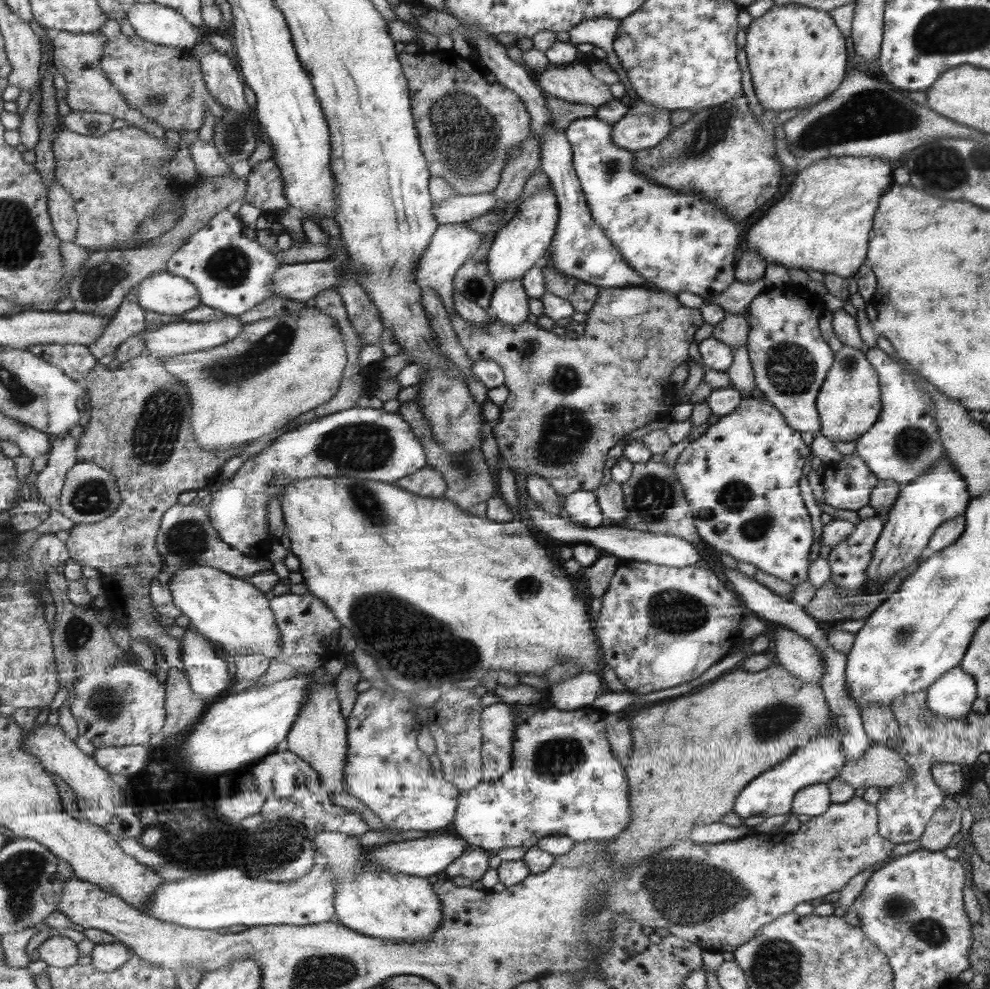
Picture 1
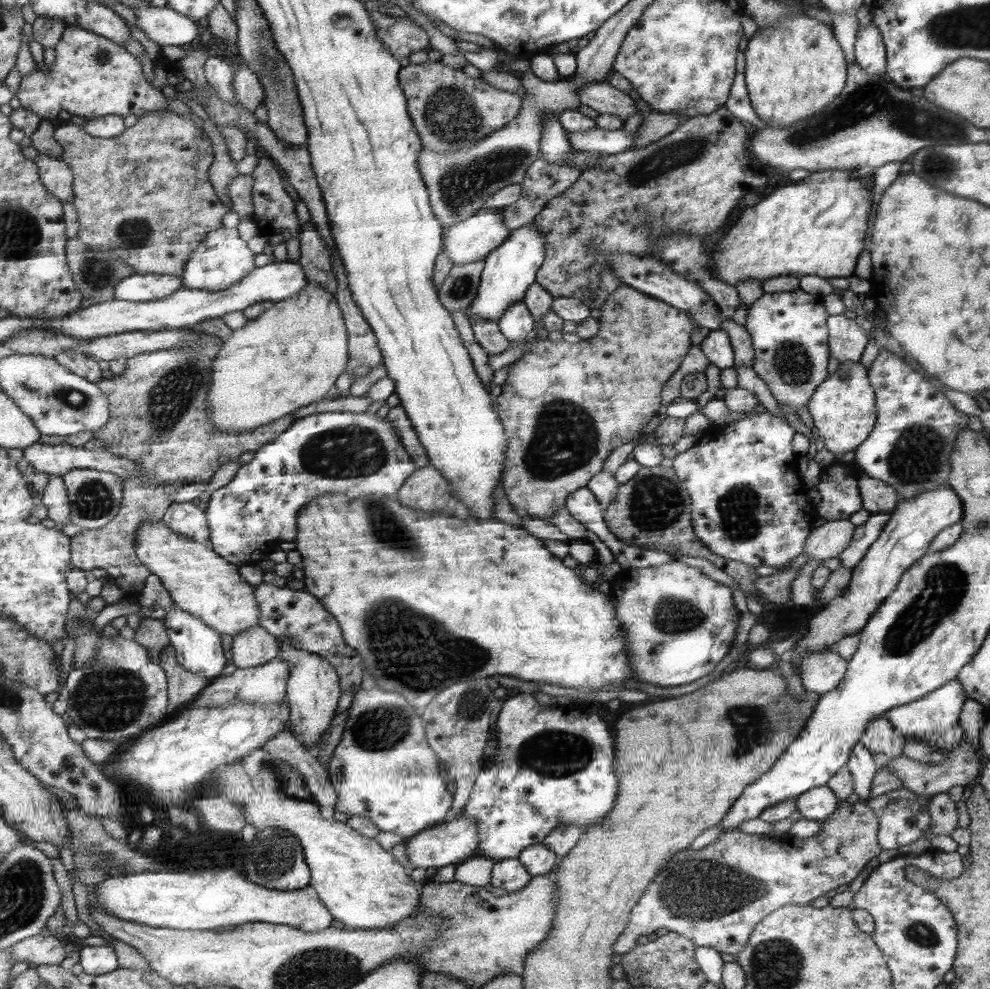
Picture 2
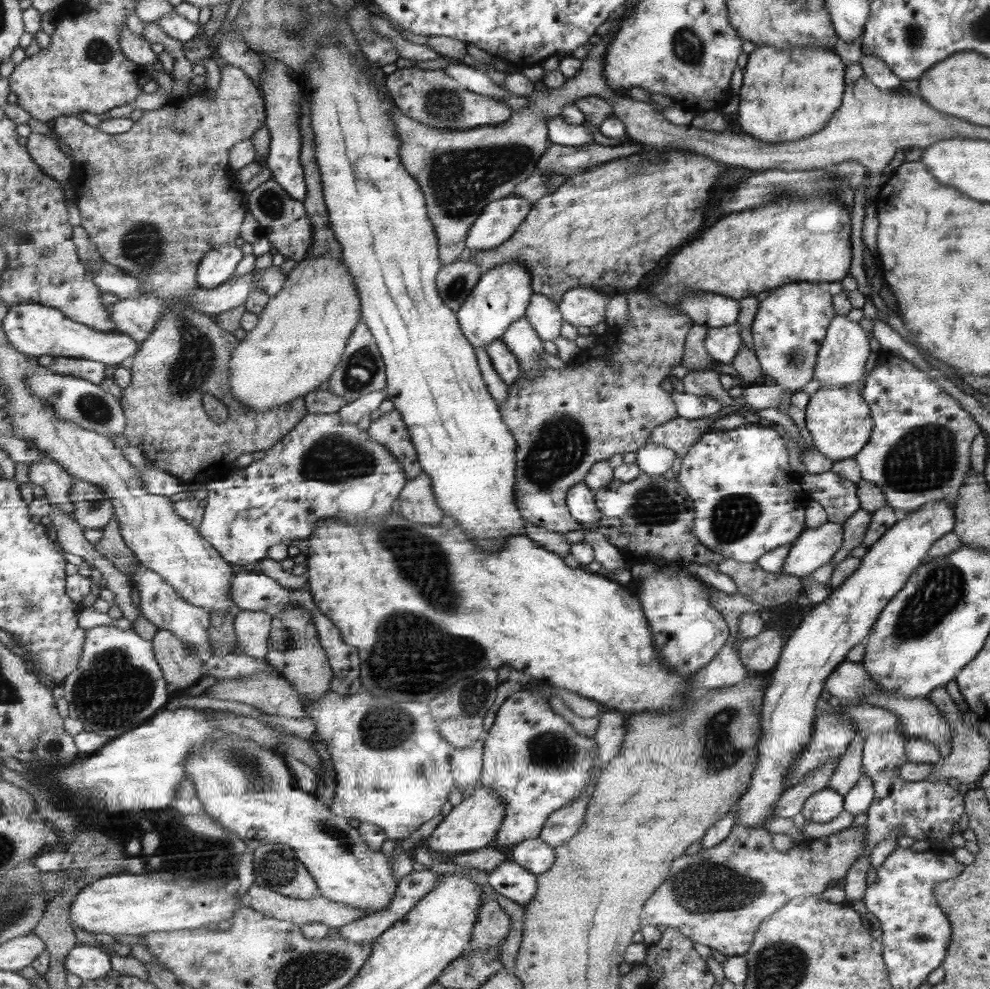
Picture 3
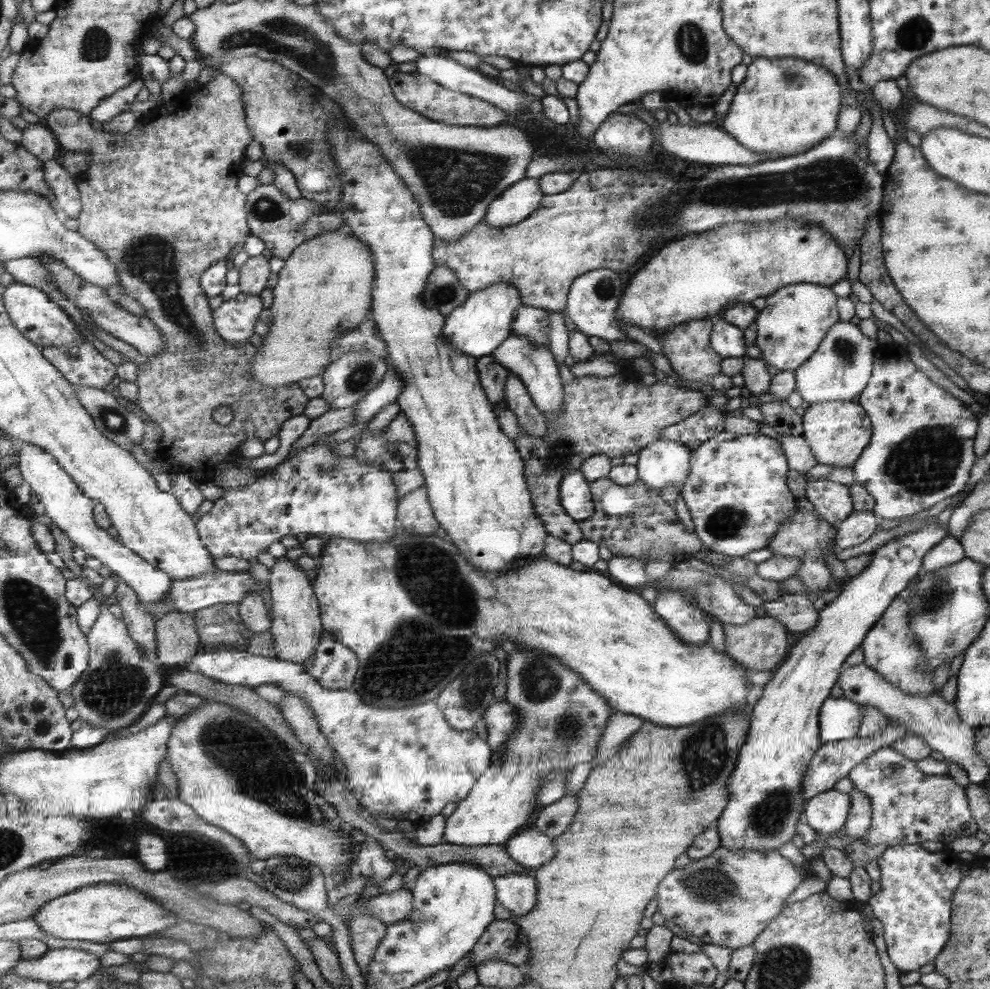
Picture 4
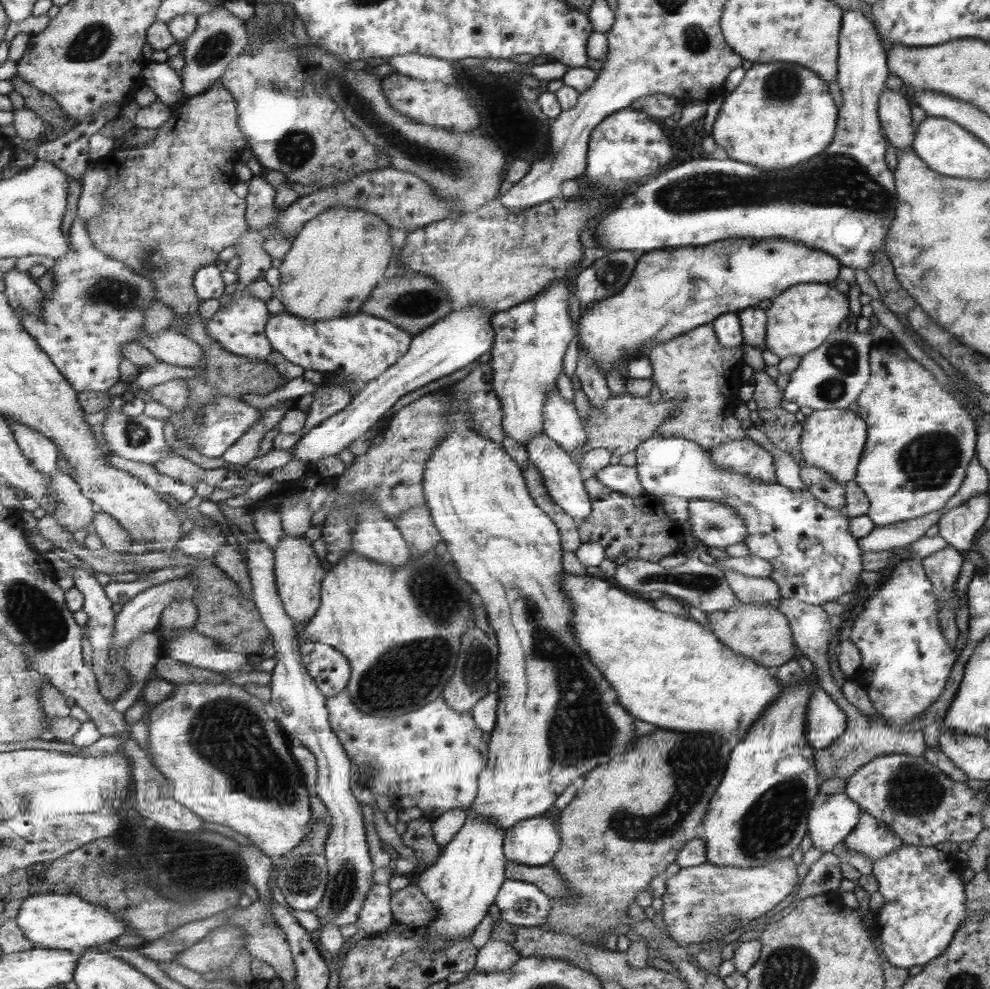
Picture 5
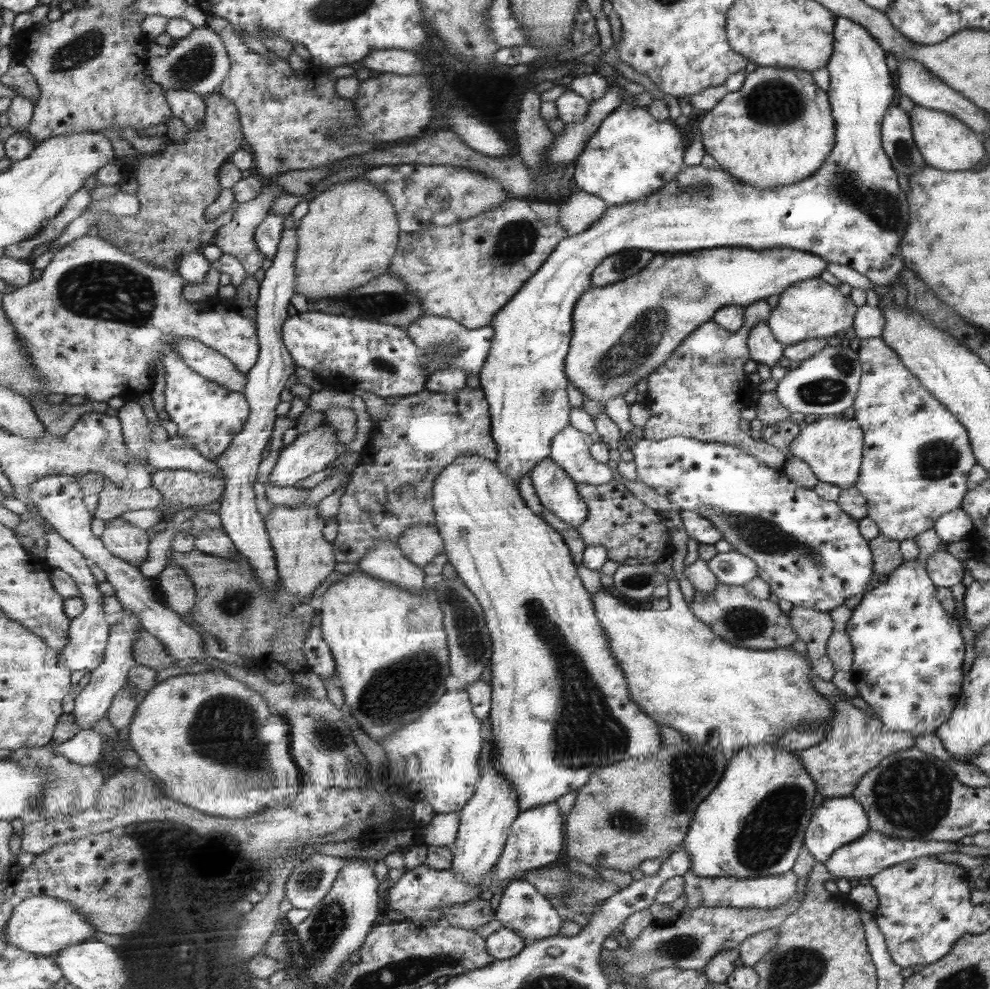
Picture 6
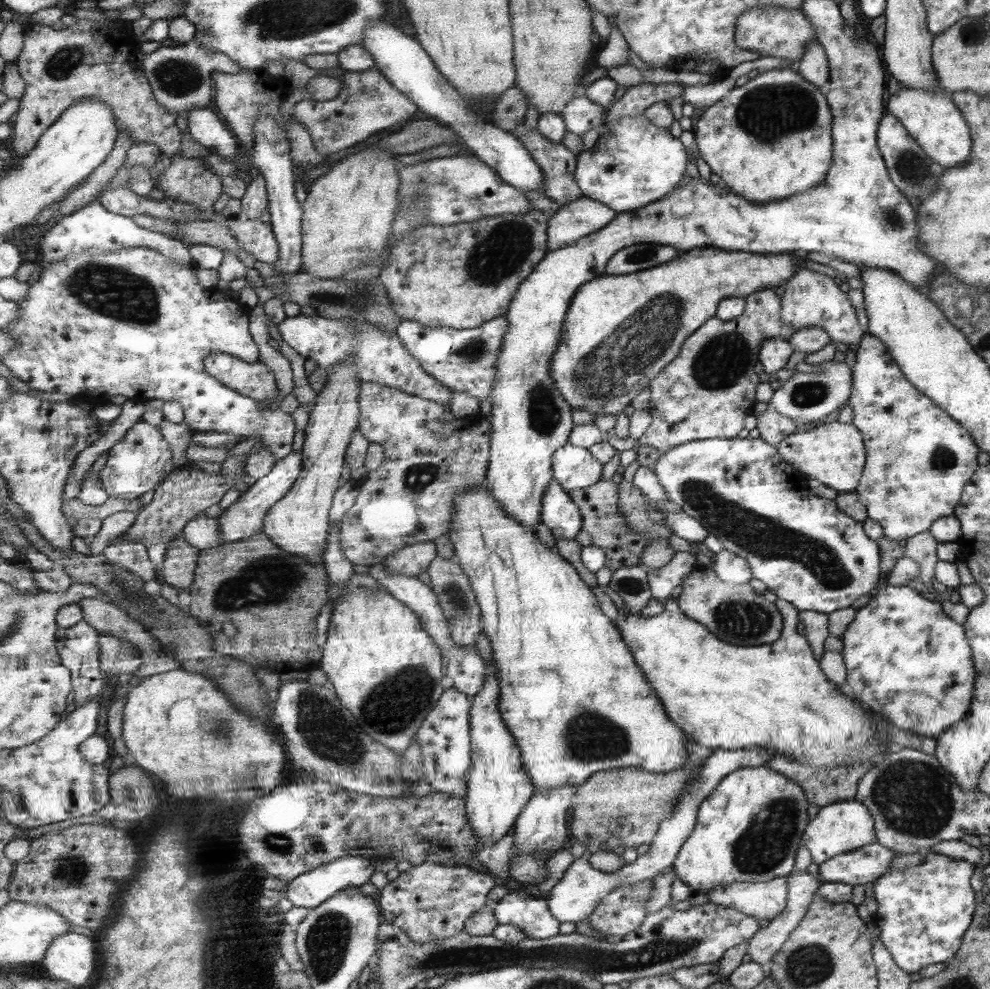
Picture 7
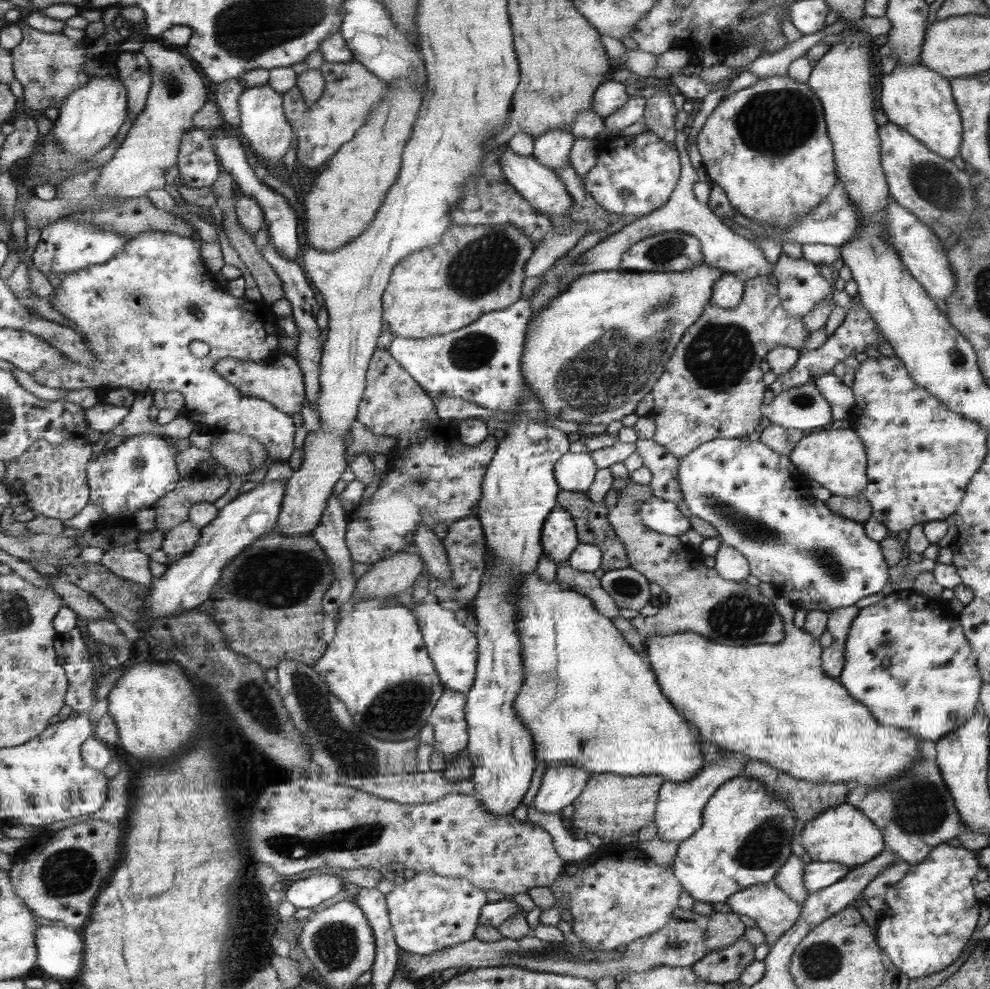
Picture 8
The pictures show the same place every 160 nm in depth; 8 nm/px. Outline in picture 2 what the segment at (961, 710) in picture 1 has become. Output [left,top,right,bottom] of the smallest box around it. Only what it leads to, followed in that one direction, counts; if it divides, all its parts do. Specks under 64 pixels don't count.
[881,678,967,752]

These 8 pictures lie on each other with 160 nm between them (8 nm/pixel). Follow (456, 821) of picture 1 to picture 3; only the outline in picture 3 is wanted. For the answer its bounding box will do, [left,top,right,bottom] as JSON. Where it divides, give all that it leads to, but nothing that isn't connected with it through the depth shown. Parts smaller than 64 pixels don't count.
[478,691,596,853]

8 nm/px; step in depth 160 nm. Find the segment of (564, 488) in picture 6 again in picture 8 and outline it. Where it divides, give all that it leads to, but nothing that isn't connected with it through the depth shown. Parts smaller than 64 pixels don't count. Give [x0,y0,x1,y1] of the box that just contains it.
[541,506,580,566]

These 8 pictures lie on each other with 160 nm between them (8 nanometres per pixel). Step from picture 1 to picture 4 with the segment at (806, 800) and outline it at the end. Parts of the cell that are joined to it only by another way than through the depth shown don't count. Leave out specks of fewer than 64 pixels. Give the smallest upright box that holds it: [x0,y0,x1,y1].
[804,789,851,836]

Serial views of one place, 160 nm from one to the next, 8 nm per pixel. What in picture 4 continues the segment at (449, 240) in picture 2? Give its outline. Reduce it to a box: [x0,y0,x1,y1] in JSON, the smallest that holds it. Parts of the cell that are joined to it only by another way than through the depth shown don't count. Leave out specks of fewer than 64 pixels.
[481,178,544,227]

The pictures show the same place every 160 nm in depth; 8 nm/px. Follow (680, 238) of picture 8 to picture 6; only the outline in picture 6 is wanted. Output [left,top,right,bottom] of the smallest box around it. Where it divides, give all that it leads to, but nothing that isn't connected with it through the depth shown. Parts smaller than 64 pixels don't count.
[590,249,654,287]

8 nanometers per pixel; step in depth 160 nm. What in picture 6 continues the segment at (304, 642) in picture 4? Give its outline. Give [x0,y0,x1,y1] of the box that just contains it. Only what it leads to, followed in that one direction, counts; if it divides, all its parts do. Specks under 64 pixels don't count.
[264,503,337,598]

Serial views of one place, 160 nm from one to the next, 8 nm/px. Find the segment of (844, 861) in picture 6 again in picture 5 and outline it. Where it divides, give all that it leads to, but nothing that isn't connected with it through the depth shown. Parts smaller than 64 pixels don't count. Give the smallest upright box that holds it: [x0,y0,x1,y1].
[843,812,904,864]

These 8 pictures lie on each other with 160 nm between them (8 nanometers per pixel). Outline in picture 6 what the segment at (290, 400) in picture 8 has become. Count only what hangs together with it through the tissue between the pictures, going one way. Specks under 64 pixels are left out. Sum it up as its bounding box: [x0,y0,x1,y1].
[174,336,248,393]

